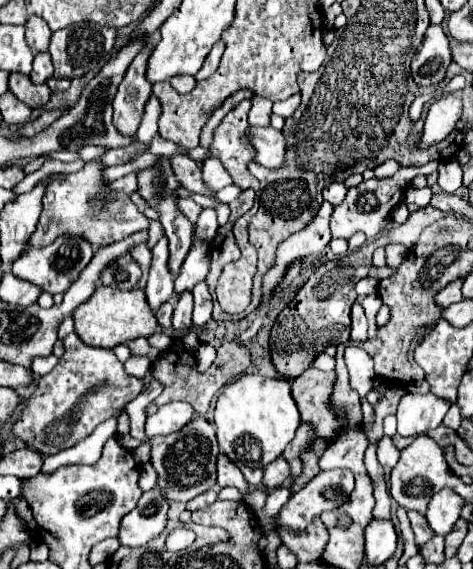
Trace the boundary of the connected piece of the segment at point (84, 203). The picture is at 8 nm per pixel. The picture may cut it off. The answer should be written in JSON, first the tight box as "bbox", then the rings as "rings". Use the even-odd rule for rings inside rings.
{"bbox":[31,158,149,248],"rings":[[[93,158],[79,172],[67,174],[63,180],[51,180],[47,184],[43,212],[37,222],[37,230],[31,234],[31,246],[53,244],[59,236],[79,236],[95,248],[101,248],[109,246],[109,242],[119,242],[133,232],[149,228],[149,220],[135,208],[125,192],[111,192],[111,196],[107,196],[99,208],[93,204],[93,198],[101,194],[101,186],[105,184],[103,168],[105,166],[101,158]]]}

